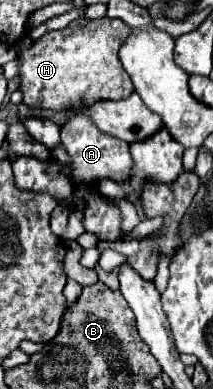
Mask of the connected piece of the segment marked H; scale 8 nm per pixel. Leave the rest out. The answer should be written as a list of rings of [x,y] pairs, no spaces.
[[[107,16],[99,20],[89,18],[77,18],[63,30],[53,30],[43,34],[29,50],[23,50],[21,56],[21,92],[23,102],[31,108],[51,108],[51,110],[67,110],[71,104],[77,104],[79,100],[87,100],[89,104],[97,100],[121,100],[133,94],[133,84],[129,74],[123,70],[123,64],[119,60],[119,48],[123,46],[123,40],[131,34],[131,28],[123,24],[123,20],[111,20]]]

